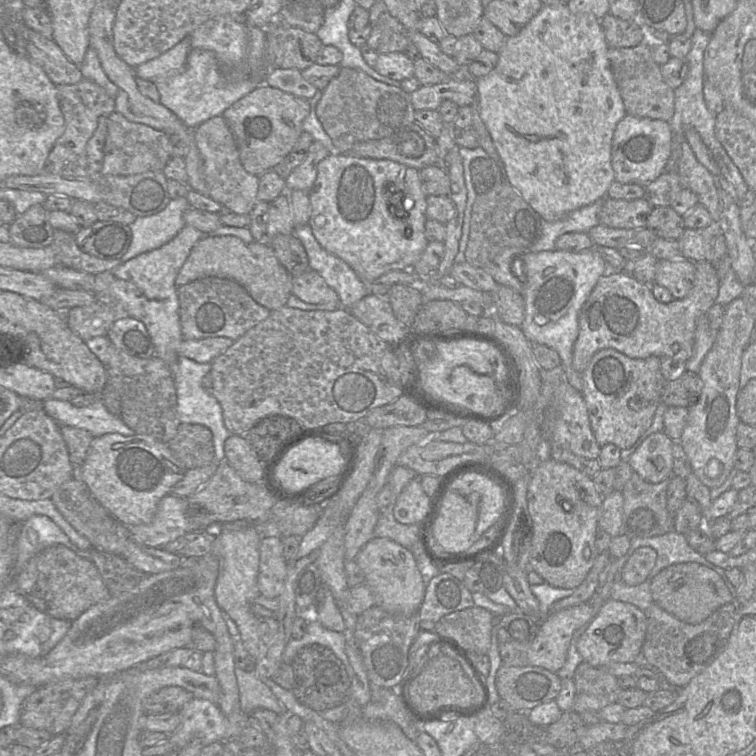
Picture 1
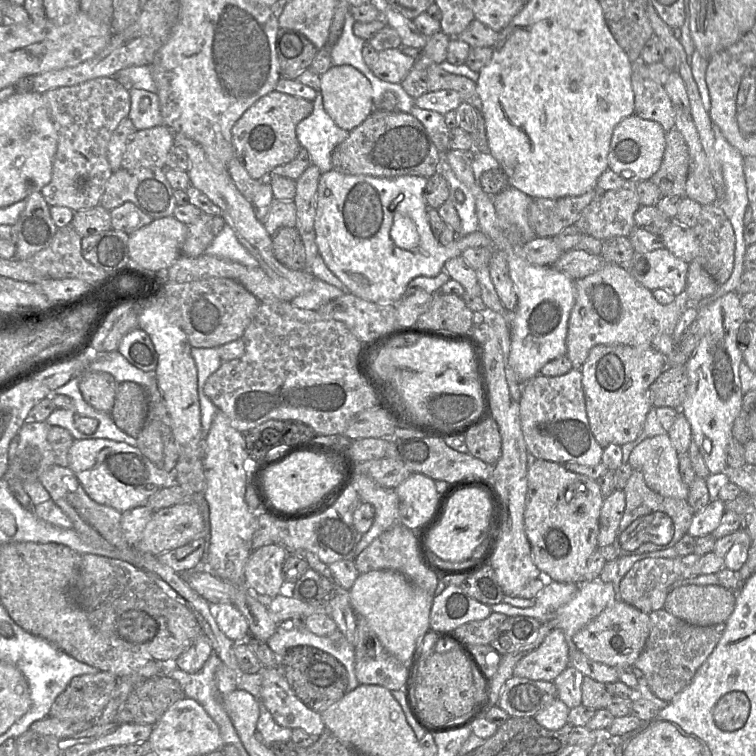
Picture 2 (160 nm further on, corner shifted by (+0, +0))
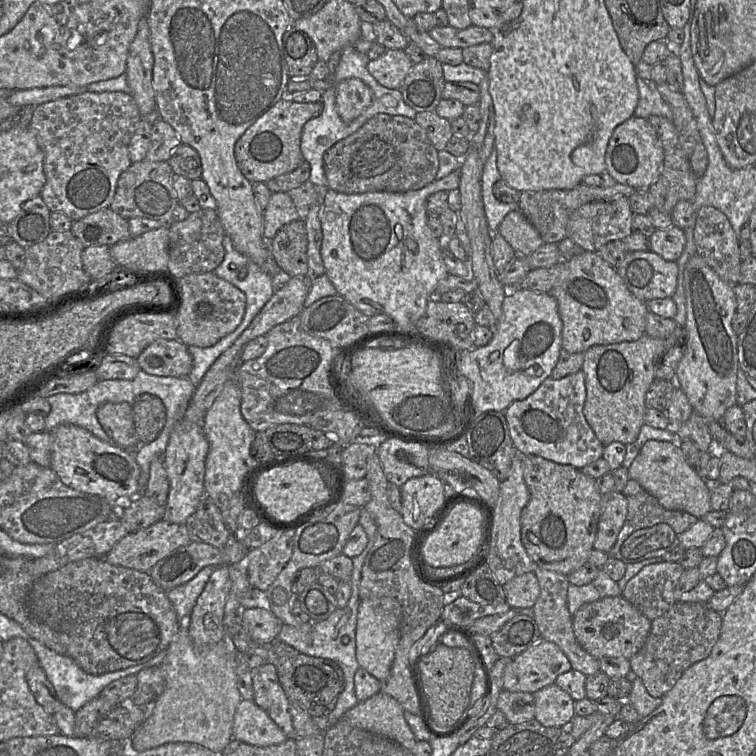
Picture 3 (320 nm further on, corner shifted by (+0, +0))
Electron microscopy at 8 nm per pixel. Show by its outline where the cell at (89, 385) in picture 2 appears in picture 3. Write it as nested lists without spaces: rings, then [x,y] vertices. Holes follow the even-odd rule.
[[[105,402],[98,407],[96,413],[102,428],[117,446],[135,456],[132,448],[140,442],[129,404]]]

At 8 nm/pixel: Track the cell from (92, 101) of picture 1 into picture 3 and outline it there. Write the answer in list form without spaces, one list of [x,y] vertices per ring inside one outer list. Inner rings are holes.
[[[83,91],[39,104],[34,108],[28,128],[45,153],[46,183],[40,195],[51,212],[65,214],[76,221],[110,206],[119,176],[132,164],[128,146],[140,119],[141,115],[132,94],[121,91]]]

